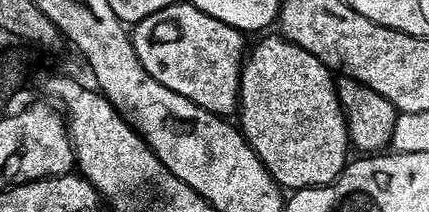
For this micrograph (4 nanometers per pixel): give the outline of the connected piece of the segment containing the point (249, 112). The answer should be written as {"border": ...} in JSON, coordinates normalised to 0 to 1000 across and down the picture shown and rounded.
{"border":[[[653,160],[618,170],[608,175],[613,189],[594,226],[590,212],[580,231],[564,311],[550,533],[562,632],[587,708],[597,708],[625,821],[634,821],[639,854],[660,892],[741,887],[751,868],[769,868],[797,825],[818,731],[814,717],[821,717],[781,363],[772,325],[746,292],[746,274],[718,255],[718,236],[690,217],[678,189]]]}

